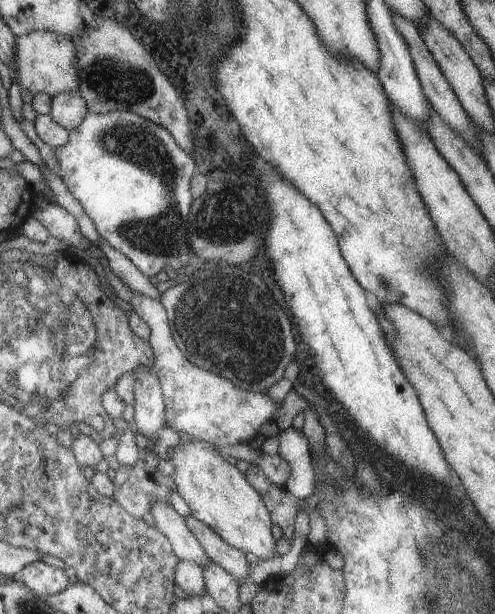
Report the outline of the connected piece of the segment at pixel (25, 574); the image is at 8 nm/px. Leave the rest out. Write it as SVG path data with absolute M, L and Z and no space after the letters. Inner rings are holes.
M35 560L22 567L16 575L22 585L39 598L46 598L63 591L69 583L63 569Z

